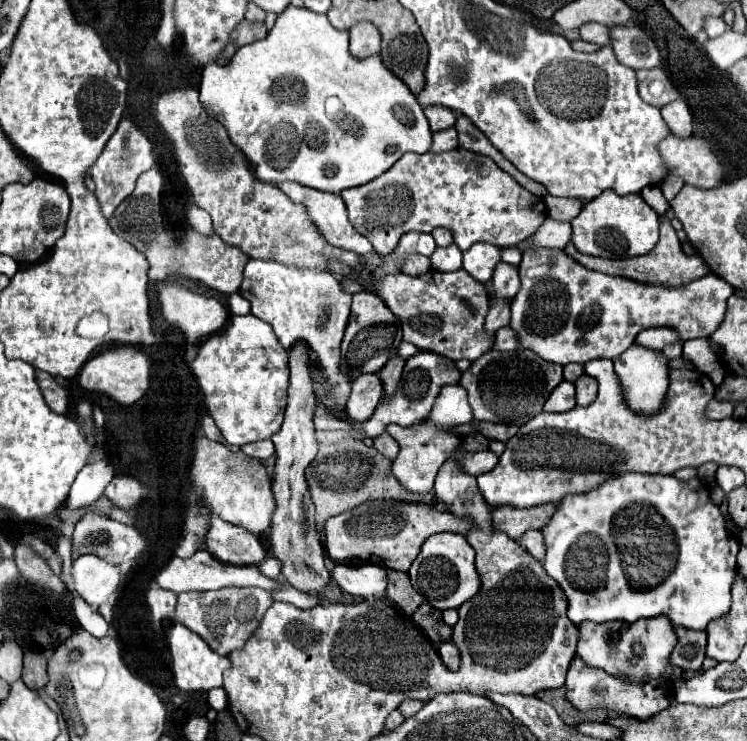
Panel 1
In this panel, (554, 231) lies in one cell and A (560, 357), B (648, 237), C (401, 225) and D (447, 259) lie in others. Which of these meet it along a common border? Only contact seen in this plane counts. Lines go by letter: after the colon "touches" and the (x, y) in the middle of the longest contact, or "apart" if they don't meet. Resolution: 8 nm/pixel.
A: touches (542, 247)
B: touches (571, 231)
C: touches (532, 233)
D: apart

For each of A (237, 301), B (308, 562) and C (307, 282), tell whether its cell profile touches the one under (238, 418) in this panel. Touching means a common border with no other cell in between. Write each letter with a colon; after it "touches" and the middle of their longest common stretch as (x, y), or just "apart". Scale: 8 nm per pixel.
A: touches (240, 315)
B: touches (287, 395)
C: touches (272, 329)

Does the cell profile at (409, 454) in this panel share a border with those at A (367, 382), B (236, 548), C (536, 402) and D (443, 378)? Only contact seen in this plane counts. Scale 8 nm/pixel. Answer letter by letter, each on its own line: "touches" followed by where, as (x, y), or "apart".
A: apart
B: apart
C: touches (467, 399)
D: touches (428, 413)

